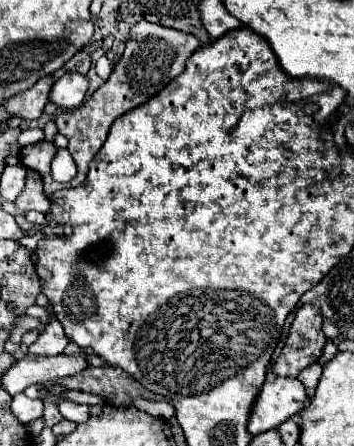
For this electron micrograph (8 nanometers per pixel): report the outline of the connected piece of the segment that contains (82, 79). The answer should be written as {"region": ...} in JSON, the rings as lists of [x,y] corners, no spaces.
{"region":[[[65,73],[51,89],[49,103],[57,105],[57,109],[75,109],[81,105],[85,91],[89,87],[89,79],[79,73]]]}

